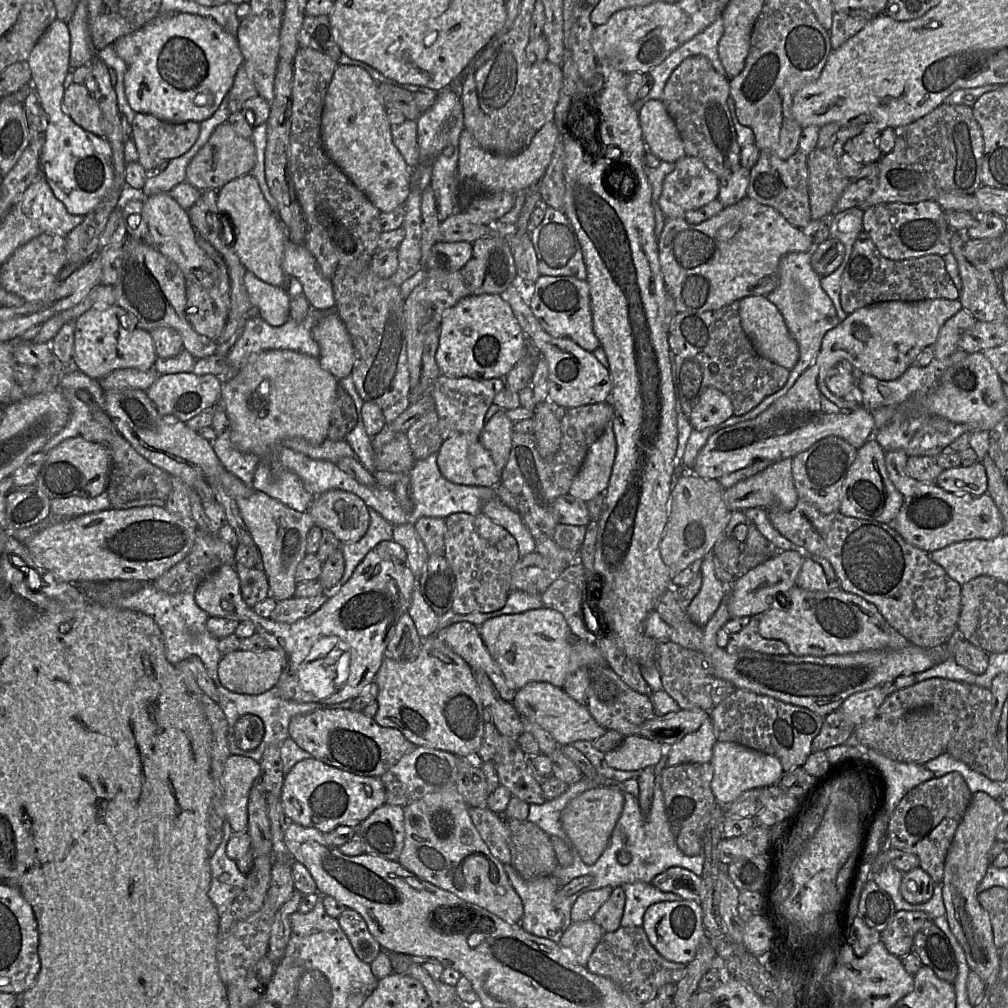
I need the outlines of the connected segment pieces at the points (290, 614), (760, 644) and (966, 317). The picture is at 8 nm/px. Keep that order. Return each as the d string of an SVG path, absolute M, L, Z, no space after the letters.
M324 592L313 597L296 597L278 601L270 618L276 622L291 624L316 612L326 603L330 593Z
M752 616L749 623L739 632L730 634L724 648L730 654L753 651L769 655L790 654L788 646L779 640L765 639L759 634L758 616Z
M964 308L944 322L932 347L934 358L944 359L955 352L962 332L976 323L975 318Z

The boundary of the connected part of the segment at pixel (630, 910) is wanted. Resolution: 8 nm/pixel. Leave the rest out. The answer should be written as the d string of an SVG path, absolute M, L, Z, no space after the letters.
M626 883L622 888L625 893L625 905L620 927L641 927L644 913L649 906L664 901L681 900L677 894L663 892L651 883Z

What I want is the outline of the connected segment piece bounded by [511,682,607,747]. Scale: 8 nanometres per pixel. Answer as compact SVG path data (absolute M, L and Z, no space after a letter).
M532 682L516 691L511 702L521 718L538 724L549 732L559 747L577 741L592 742L606 733L591 716L589 710L571 698L562 688L545 682Z

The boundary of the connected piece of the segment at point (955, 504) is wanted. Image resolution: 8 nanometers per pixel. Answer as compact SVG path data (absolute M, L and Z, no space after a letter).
M900 450L885 452L888 476L903 496L903 504L893 522L902 538L917 548L932 553L964 540L991 540L1003 533L1002 516L988 493L974 496L970 493L951 493L935 483L924 483L906 472L908 456Z

